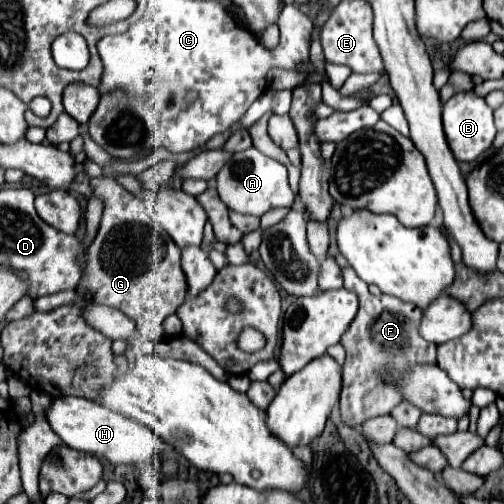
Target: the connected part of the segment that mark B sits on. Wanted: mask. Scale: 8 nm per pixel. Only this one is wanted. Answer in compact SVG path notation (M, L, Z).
M458 92L454 94L442 110L442 122L444 122L444 134L446 142L454 154L456 160L468 162L476 160L482 152L486 152L492 146L492 140L496 136L496 126L494 126L494 116L492 108L484 102L484 98L476 96L474 92Z

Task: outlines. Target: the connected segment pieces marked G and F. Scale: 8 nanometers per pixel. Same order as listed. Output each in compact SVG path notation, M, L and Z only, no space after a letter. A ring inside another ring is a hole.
M114 178L92 180L92 188L94 194L104 200L106 206L96 240L92 240L88 248L88 264L84 270L84 278L80 280L80 286L94 294L94 302L116 308L124 312L130 320L134 320L136 330L144 342L156 340L164 334L164 320L178 310L178 306L186 300L188 294L186 274L180 266L180 248L172 242L172 238L168 238L166 230L146 212L144 200L126 192Z
M352 268L342 270L344 286L356 292L360 300L360 310L348 330L342 334L340 344L346 350L344 362L344 388L340 394L340 416L346 426L360 426L364 420L388 414L396 404L404 400L398 386L392 380L384 380L384 366L394 366L404 370L408 364L434 364L436 362L436 344L420 338L418 326L422 320L422 310L408 302L402 302L394 296L380 294L372 296L368 284L356 276Z

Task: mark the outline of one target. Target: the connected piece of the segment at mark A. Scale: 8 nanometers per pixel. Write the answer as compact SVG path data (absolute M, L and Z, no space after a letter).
M254 146L244 152L236 152L230 158L230 162L216 176L216 188L218 188L222 202L230 210L240 212L240 214L250 214L250 216L262 216L272 208L292 206L292 202L294 202L294 194L288 186L286 166L280 164L278 160L262 154Z

